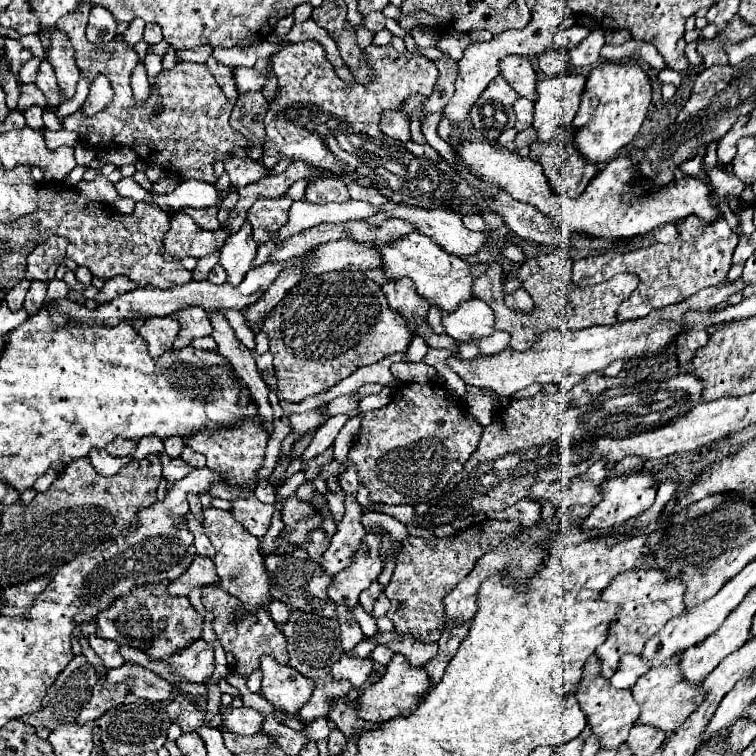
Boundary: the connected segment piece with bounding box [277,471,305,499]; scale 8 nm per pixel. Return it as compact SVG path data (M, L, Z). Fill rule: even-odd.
M299 471L299 473L295 473L291 479L287 479L285 483L283 483L283 487L281 489L277 489L277 497L291 497L293 493L295 493L295 489L301 485L305 481L305 473L303 471Z

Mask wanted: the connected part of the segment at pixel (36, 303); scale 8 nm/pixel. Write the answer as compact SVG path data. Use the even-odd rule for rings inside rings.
M31 281L31 287L27 291L23 307L25 307L25 311L29 315L35 315L35 313L39 313L41 305L45 303L45 299L47 299L47 283L43 283L43 281Z

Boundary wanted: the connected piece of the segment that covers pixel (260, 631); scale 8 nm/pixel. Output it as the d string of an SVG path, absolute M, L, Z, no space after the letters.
M203 587L201 599L203 599L205 609L209 613L213 613L213 631L227 653L231 671L235 671L243 677L249 677L251 671L255 671L259 667L261 655L271 655L279 663L287 665L289 657L287 657L287 643L283 639L283 633L275 627L273 619L269 617L269 613L263 607L259 607L257 613L249 613L247 609L243 609L243 603L237 597L229 595L221 587Z

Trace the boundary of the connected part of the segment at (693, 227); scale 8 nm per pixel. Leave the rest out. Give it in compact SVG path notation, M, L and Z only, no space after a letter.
M691 215L685 221L677 223L677 231L679 231L679 239L673 241L671 249L675 249L675 253L677 253L679 243L685 243L683 245L685 247L685 265L681 269L681 275L669 277L669 281L657 281L657 279L649 281L649 277L643 275L643 281L633 291L633 295L627 301L623 301L623 305L619 307L619 321L645 317L645 315L649 315L655 309L663 309L667 305L681 303L687 297L699 293L701 289L719 285L719 283L723 283L727 279L727 273L729 273L729 269L733 265L731 257L733 257L733 251L737 247L737 241L739 241L737 233L733 233L727 227L727 223L715 221L711 225L705 225L701 219Z

